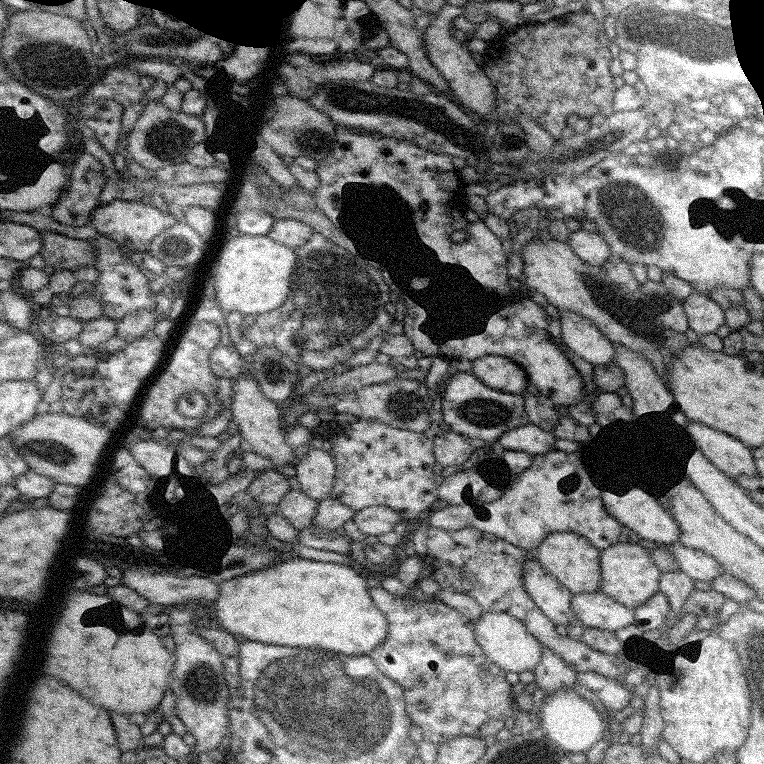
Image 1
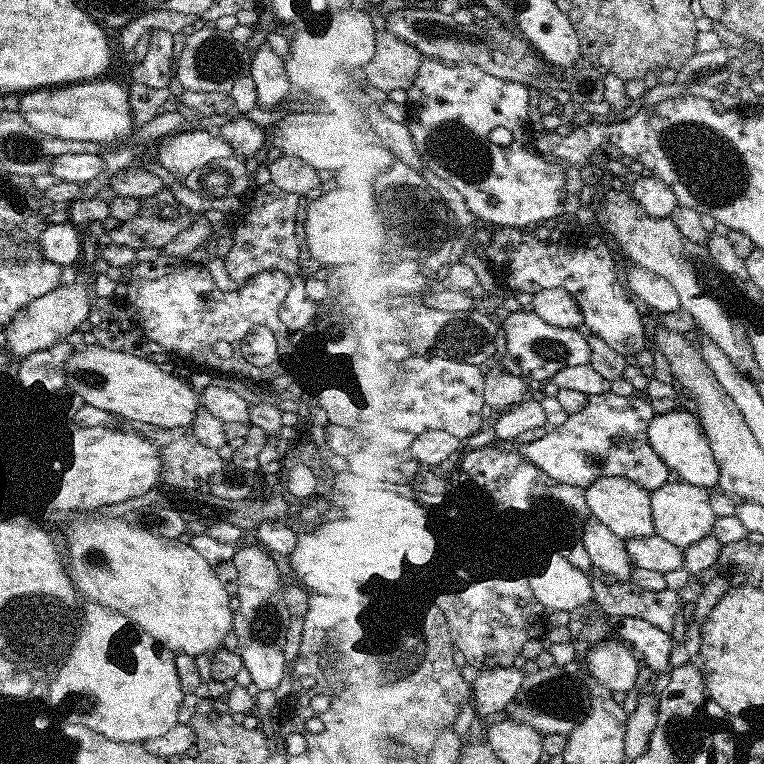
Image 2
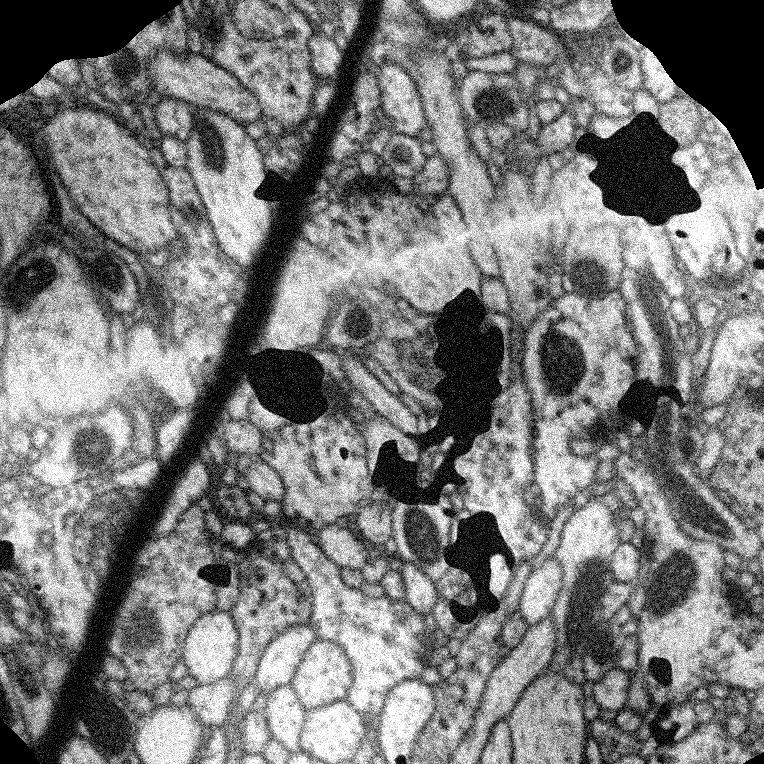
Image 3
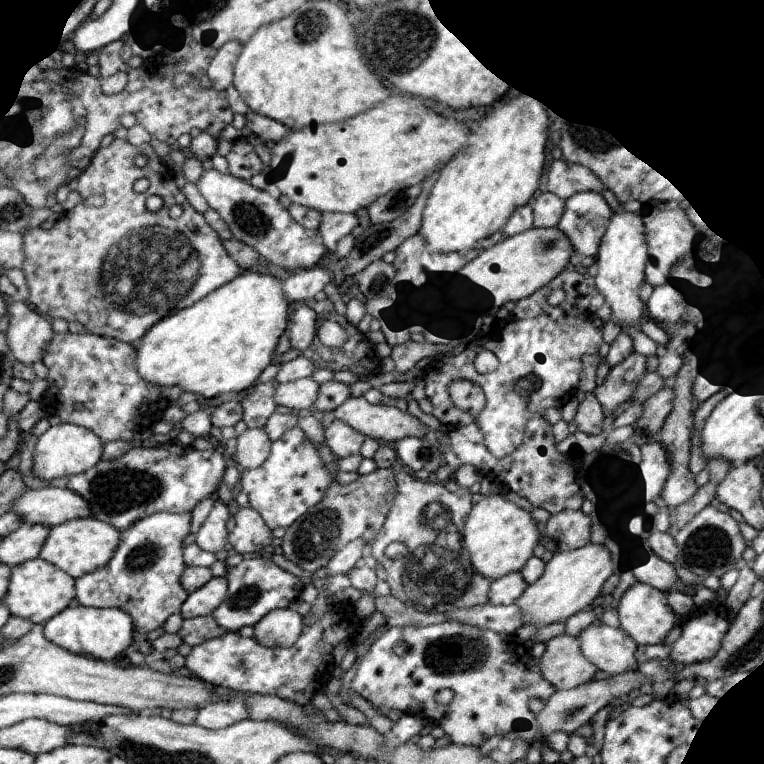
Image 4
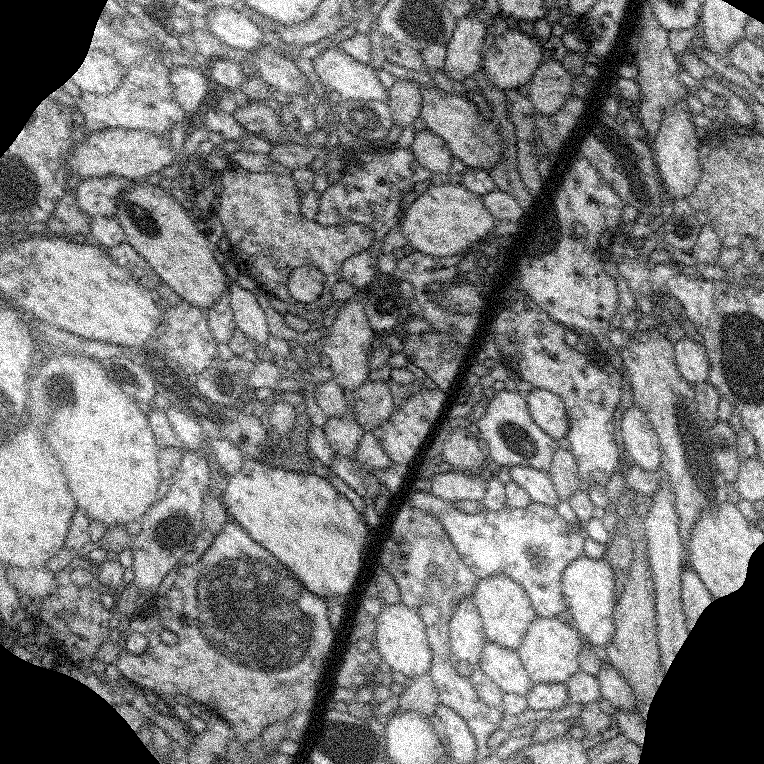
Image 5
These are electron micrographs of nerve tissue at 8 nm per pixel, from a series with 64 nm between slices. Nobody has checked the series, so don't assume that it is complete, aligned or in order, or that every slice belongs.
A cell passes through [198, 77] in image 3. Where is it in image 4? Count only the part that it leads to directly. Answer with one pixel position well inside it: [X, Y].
[621, 255]

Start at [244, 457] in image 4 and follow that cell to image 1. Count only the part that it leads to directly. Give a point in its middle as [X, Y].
[376, 520]

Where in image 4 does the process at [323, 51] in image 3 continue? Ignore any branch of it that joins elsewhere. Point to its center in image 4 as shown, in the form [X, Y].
[666, 304]

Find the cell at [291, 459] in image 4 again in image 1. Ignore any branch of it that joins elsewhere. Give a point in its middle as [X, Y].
[377, 466]

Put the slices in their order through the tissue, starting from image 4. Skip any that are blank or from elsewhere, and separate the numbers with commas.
4, 2, 5, 1, 3

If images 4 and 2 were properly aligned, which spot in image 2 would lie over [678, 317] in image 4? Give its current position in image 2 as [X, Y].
[63, 232]

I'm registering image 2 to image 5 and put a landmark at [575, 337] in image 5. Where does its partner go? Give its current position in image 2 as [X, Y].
[546, 230]

